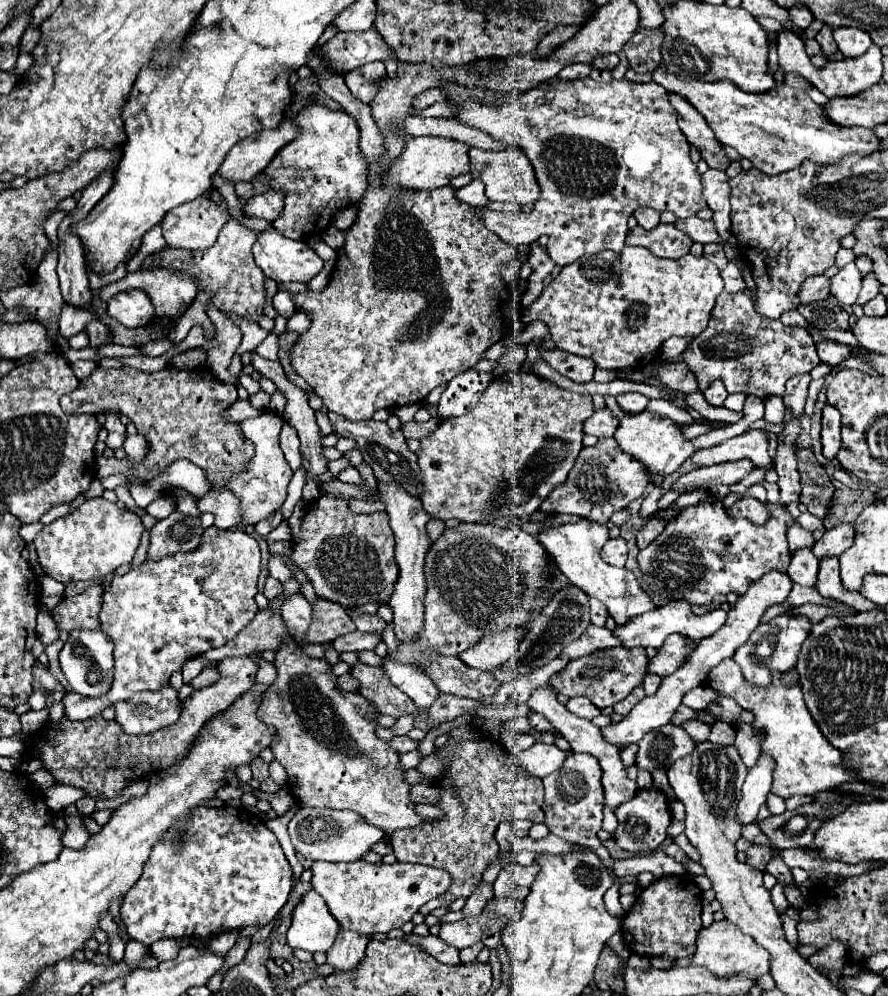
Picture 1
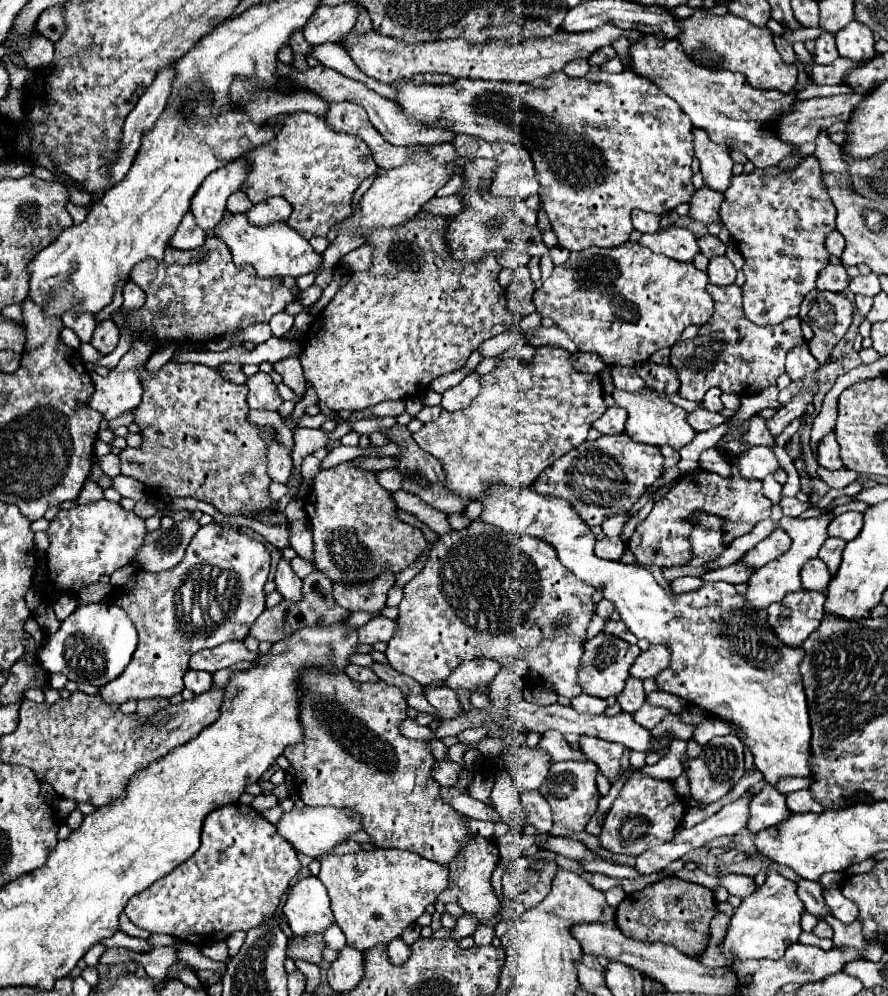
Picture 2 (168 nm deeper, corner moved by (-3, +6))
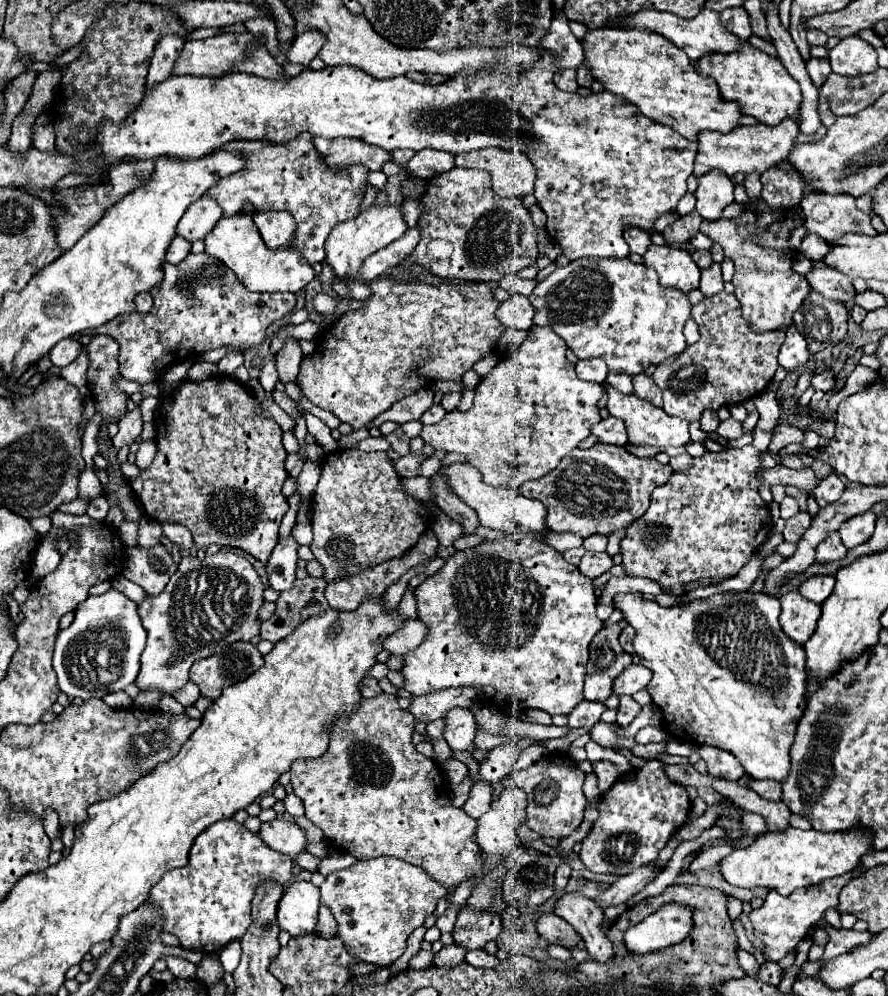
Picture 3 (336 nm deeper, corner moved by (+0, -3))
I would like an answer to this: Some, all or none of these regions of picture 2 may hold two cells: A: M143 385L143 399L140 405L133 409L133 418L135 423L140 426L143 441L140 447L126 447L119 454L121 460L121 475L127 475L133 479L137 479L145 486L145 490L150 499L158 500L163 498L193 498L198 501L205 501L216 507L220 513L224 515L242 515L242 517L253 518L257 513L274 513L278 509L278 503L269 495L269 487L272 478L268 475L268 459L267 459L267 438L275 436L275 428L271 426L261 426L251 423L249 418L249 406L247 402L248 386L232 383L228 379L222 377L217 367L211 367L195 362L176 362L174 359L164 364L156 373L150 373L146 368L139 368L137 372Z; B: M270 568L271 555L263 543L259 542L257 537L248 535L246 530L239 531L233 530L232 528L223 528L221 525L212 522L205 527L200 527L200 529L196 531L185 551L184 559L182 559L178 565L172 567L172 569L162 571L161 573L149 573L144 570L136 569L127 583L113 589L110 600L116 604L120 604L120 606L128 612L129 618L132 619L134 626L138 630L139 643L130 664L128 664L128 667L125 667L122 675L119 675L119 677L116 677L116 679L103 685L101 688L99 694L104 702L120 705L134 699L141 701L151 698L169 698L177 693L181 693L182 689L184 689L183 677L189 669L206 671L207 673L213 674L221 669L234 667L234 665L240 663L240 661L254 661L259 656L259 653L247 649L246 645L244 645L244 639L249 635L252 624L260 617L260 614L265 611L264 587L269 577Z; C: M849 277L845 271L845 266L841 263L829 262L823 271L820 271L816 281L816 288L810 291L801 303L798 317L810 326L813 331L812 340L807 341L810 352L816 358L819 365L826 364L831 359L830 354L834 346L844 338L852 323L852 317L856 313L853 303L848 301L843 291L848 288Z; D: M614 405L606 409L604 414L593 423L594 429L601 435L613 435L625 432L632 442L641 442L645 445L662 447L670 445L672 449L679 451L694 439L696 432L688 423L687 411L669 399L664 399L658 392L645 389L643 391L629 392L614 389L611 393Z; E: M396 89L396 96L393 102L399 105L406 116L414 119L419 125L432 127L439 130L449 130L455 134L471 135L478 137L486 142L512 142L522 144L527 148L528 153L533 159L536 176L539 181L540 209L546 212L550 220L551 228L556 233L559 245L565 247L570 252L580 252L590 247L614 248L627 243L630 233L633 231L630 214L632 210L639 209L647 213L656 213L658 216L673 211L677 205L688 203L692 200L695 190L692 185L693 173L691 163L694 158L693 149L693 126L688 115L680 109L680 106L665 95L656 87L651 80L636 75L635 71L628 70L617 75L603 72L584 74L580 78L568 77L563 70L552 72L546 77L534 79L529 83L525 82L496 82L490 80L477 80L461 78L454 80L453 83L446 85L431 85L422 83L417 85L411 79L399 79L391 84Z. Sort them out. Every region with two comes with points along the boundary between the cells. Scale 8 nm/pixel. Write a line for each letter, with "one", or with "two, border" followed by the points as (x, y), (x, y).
A: one
B: two, border (243, 640), (227, 640), (213, 648), (198, 650), (189, 659), (189, 668)
C: two, border (817, 289), (830, 290), (842, 293)
D: two, border (614, 404), (618, 404), (626, 411), (625, 431)
E: one

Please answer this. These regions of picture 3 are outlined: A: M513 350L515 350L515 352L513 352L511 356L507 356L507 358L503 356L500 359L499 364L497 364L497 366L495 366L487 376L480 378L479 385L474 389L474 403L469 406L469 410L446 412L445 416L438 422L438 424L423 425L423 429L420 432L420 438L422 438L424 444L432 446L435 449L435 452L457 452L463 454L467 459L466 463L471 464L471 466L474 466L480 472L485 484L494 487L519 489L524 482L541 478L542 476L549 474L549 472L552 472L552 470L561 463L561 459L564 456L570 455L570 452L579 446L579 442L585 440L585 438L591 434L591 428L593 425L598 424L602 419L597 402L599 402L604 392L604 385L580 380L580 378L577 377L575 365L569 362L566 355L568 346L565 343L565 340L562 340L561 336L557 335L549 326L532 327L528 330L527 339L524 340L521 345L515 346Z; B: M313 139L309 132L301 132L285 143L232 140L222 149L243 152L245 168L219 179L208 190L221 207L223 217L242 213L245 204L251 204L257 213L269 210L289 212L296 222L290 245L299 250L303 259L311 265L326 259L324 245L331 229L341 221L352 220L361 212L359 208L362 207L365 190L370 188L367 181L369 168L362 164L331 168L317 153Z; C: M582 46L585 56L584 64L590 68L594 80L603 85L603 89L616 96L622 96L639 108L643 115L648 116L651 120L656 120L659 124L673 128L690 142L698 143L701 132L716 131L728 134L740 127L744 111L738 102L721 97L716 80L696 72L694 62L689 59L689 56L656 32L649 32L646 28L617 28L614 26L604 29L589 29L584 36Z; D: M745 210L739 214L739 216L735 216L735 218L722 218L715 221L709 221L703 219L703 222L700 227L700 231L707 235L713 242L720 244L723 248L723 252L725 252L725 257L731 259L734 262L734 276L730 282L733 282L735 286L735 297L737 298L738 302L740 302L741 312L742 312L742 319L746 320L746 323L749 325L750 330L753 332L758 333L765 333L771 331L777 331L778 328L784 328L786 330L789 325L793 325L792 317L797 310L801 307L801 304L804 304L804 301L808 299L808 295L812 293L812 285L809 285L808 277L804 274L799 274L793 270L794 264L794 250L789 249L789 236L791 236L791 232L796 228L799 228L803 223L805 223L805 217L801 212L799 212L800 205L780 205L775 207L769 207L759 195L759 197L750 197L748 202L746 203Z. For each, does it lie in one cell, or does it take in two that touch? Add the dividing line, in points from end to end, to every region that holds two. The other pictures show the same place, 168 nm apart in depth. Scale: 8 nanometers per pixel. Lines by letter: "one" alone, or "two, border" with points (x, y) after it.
A: one
B: one
C: one
D: one

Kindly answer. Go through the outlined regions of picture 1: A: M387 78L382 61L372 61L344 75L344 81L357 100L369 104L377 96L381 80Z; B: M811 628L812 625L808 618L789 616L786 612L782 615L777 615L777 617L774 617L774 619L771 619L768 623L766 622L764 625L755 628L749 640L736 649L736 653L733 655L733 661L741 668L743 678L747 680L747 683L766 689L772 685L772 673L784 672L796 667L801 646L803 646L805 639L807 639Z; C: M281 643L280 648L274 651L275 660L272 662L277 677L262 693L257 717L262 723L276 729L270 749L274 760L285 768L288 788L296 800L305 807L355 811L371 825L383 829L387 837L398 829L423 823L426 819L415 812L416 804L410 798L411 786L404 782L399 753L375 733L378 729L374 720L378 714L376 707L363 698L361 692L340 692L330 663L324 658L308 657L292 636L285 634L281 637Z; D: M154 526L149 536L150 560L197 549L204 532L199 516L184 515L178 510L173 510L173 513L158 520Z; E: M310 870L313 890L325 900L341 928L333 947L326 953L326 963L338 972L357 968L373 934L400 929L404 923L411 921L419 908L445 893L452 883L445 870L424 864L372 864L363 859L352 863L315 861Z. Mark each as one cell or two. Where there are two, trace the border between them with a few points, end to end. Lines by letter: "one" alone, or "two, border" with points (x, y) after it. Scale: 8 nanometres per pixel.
A: one
B: one
C: one
D: one
E: two, border (341, 930), (352, 929), (370, 937)

